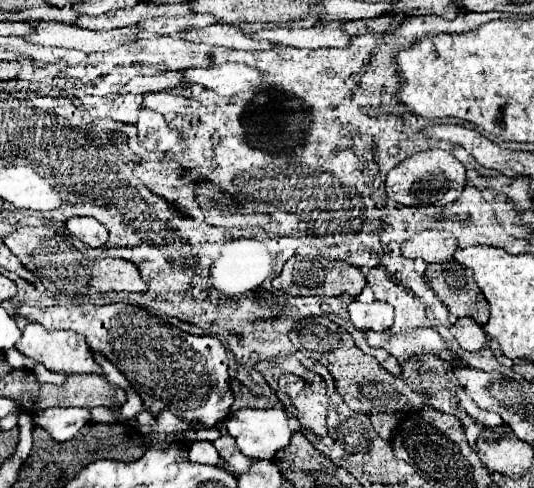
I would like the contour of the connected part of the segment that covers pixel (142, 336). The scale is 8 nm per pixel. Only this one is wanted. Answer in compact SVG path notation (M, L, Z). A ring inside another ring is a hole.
M133 304L107 306L17 306L17 316L53 330L83 334L93 352L101 352L131 382L149 412L169 410L183 420L215 426L229 416L233 394L229 390L227 352L215 336L193 336L163 318Z

